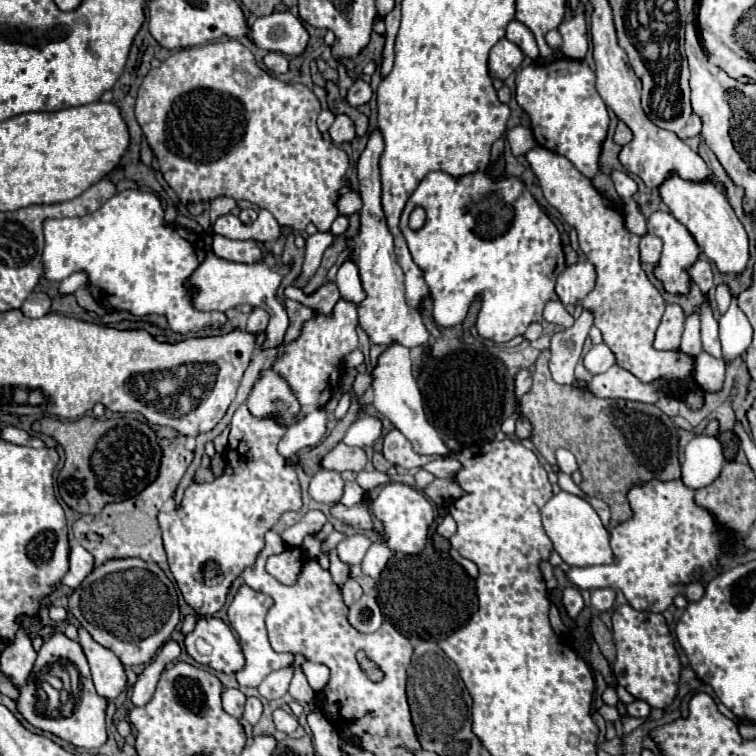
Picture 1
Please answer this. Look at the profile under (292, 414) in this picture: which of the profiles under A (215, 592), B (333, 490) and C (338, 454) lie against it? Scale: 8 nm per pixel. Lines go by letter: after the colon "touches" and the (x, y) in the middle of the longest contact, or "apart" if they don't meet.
A: touches (264, 418)
B: apart
C: apart

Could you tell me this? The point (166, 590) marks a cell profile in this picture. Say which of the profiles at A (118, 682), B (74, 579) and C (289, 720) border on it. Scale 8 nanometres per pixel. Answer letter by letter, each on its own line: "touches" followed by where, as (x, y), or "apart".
A: touches (103, 646)
B: touches (84, 578)
C: apart

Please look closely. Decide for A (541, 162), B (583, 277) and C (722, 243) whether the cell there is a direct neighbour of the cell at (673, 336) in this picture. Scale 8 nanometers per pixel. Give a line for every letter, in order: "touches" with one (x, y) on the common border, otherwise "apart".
A: touches (655, 333)
B: apart
C: apart

